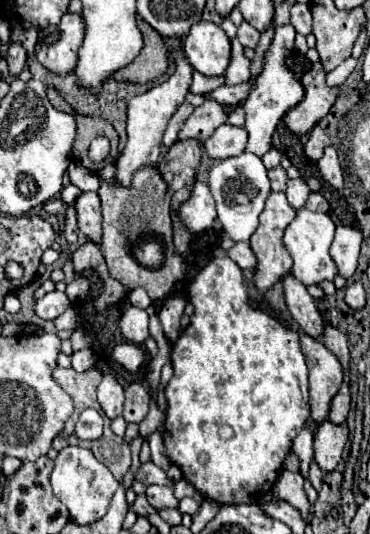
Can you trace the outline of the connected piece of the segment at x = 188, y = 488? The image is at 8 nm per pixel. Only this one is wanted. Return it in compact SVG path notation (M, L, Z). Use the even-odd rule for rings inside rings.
M184 478L174 484L173 490L178 500L185 497L192 497L198 504L201 504L204 499Z

